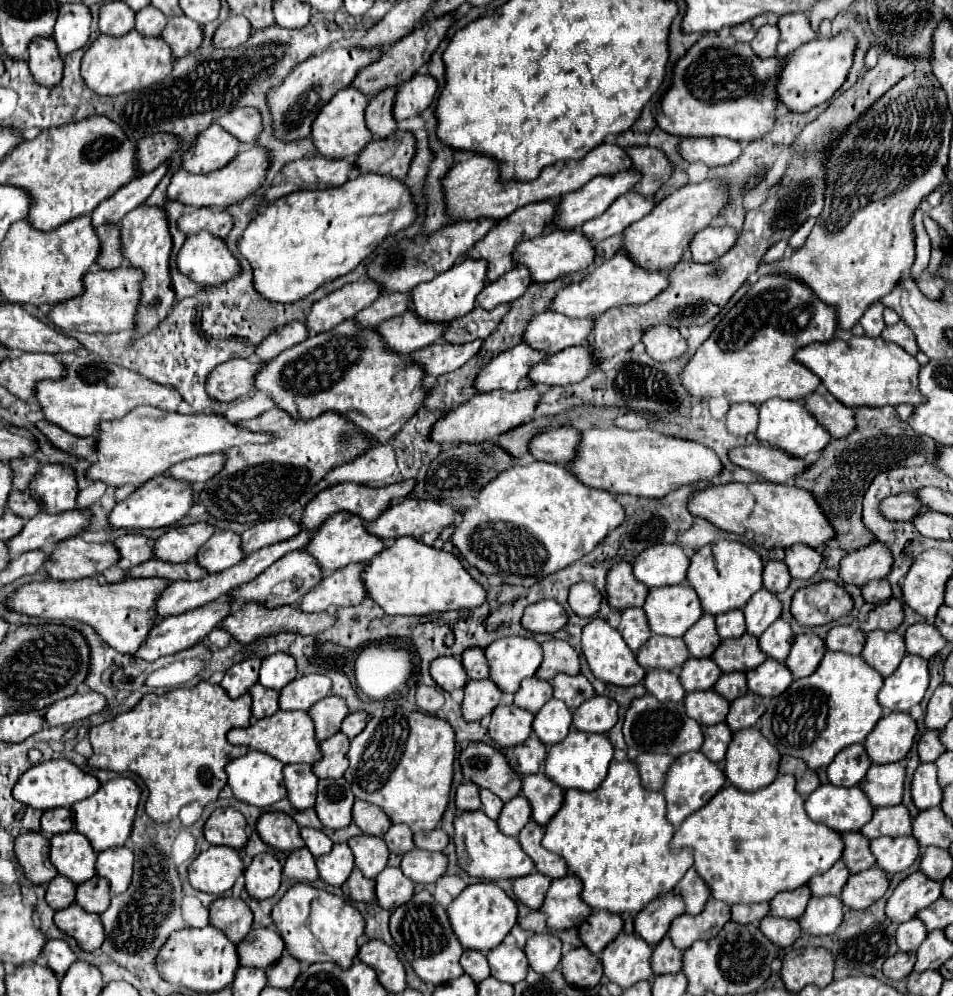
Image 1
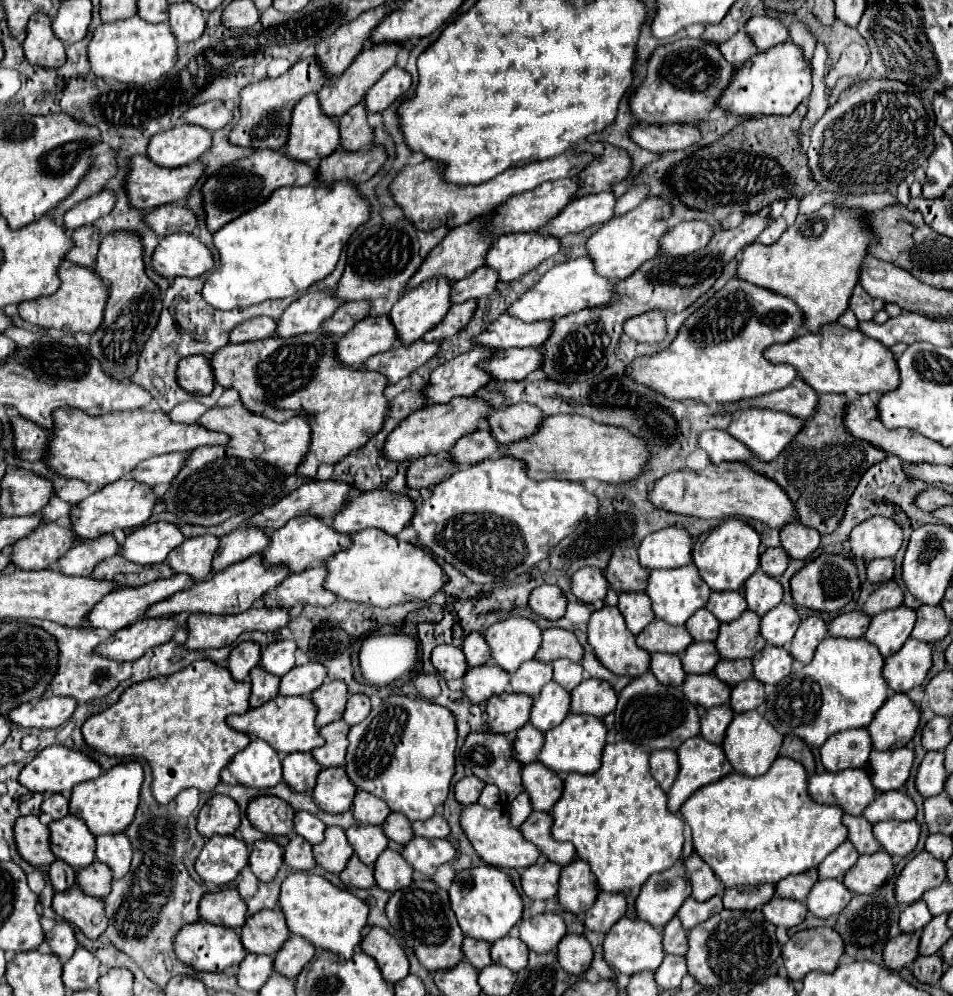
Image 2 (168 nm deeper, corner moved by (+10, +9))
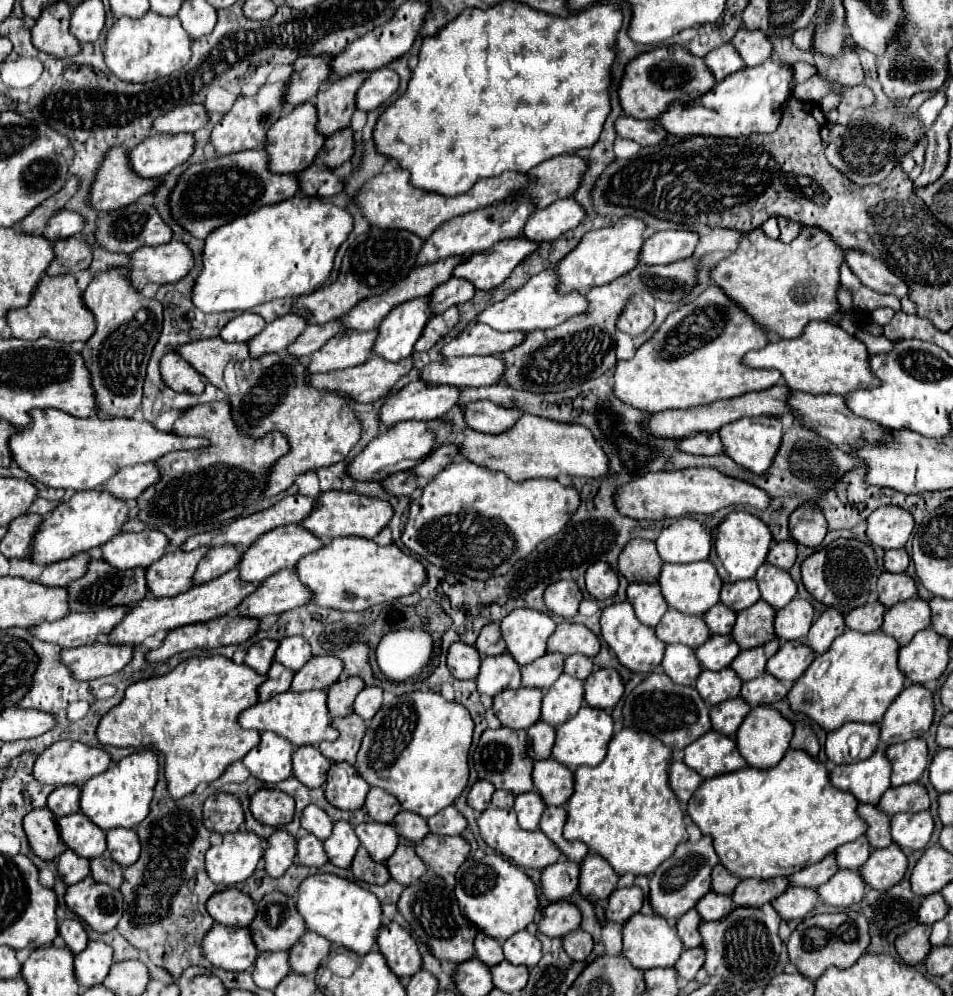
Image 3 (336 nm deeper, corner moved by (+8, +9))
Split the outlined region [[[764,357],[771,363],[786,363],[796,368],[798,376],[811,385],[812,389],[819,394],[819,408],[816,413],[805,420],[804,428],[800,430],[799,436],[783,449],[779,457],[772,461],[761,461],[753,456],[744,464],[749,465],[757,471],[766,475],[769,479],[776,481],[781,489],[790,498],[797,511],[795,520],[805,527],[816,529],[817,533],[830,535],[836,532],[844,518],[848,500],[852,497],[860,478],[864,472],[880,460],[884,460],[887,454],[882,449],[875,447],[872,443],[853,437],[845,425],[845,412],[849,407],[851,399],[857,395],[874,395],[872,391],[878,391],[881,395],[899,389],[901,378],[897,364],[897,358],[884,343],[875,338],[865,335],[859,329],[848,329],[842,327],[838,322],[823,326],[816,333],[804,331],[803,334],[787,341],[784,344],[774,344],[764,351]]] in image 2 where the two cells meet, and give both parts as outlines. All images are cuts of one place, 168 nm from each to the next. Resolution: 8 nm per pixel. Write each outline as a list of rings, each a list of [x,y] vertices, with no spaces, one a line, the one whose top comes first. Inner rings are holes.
[[[838,322],[823,326],[816,333],[803,334],[784,344],[774,344],[764,351],[771,363],[786,363],[796,368],[798,376],[811,385],[816,394],[841,394],[853,399],[857,395],[881,395],[899,389],[901,378],[897,358],[884,343],[859,329],[842,327]]]
[[[819,394],[819,408],[816,409],[816,413],[805,420],[804,428],[800,430],[799,436],[796,436],[795,440],[792,440],[791,444],[783,449],[779,457],[766,462],[753,456],[752,459],[748,459],[748,462],[744,463],[749,465],[749,468],[756,470],[757,473],[762,473],[762,475],[776,481],[794,504],[797,511],[795,520],[805,527],[816,529],[821,536],[836,532],[836,528],[839,528],[844,518],[848,500],[852,497],[860,478],[864,476],[864,472],[887,457],[886,452],[882,449],[875,447],[872,443],[853,437],[848,432],[848,427],[845,425],[845,412],[850,402],[851,399],[846,395]]]

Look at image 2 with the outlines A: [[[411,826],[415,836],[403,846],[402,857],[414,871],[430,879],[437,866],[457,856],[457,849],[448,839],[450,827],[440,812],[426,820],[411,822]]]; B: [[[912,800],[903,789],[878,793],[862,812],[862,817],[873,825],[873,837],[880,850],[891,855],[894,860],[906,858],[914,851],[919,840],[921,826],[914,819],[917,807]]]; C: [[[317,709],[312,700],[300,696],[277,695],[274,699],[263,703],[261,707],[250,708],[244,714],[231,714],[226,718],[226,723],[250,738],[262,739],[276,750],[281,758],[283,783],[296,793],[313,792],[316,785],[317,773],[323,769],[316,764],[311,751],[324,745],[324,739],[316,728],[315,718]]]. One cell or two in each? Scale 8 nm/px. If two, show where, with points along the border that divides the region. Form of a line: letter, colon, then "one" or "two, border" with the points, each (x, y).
A: two, border (415, 836), (433, 839), (436, 837), (447, 838)
B: two, border (913, 819), (880, 820), (873, 826)
C: two, border (310, 752), (293, 751), (282, 755)

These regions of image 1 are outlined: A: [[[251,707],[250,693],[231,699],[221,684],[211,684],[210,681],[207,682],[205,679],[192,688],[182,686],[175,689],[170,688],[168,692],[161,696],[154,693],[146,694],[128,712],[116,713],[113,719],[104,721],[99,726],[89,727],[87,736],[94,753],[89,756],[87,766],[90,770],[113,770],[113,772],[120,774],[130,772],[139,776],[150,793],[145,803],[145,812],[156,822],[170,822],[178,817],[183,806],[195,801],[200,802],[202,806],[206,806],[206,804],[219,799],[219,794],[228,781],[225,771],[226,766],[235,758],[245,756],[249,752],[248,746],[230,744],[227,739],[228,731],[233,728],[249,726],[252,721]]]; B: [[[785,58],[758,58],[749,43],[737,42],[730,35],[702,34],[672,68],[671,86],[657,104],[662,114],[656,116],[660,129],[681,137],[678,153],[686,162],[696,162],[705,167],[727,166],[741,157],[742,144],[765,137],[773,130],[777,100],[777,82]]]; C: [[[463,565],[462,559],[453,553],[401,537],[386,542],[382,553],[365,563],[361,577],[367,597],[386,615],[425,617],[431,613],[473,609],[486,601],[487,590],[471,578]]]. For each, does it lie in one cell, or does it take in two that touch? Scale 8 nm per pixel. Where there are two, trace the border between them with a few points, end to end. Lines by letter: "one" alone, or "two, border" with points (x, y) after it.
A: one
B: two, border (681, 137), (725, 136), (735, 139), (741, 144)
C: one

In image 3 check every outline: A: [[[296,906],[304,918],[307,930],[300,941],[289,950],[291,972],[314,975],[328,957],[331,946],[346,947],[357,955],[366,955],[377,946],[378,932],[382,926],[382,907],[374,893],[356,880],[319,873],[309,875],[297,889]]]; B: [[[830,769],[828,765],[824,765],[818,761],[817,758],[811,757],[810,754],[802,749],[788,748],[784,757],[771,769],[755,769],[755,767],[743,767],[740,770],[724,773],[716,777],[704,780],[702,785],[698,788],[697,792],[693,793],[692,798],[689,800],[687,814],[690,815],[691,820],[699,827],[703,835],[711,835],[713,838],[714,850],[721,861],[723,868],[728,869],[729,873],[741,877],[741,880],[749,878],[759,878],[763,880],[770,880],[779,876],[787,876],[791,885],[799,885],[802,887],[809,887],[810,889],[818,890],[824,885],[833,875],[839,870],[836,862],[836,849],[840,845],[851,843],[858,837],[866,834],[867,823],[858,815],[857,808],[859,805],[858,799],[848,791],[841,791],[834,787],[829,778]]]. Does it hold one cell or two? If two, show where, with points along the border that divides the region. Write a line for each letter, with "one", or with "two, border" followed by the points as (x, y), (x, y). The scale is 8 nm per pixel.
A: two, border (307, 930), (316, 932), (333, 943)
B: two, border (834, 853), (828, 853), (820, 860), (800, 868), (788, 877)

